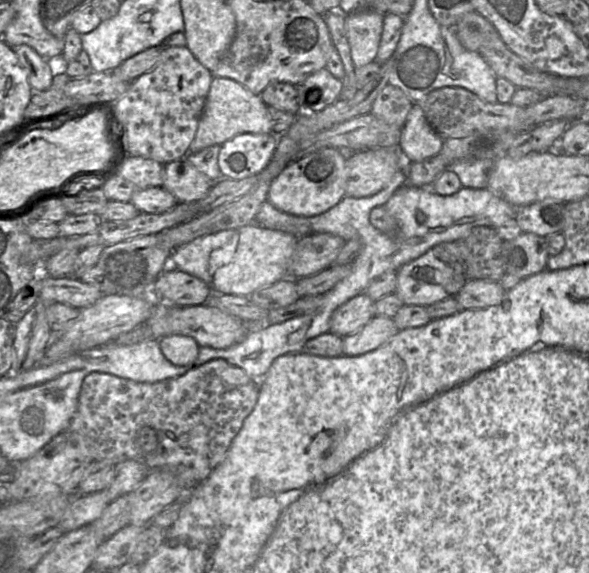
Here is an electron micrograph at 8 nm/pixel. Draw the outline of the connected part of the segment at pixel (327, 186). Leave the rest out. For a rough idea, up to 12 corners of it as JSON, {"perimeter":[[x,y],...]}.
{"perimeter":[[325,147],[271,183],[282,212],[314,217],[346,196],[347,154]]}

